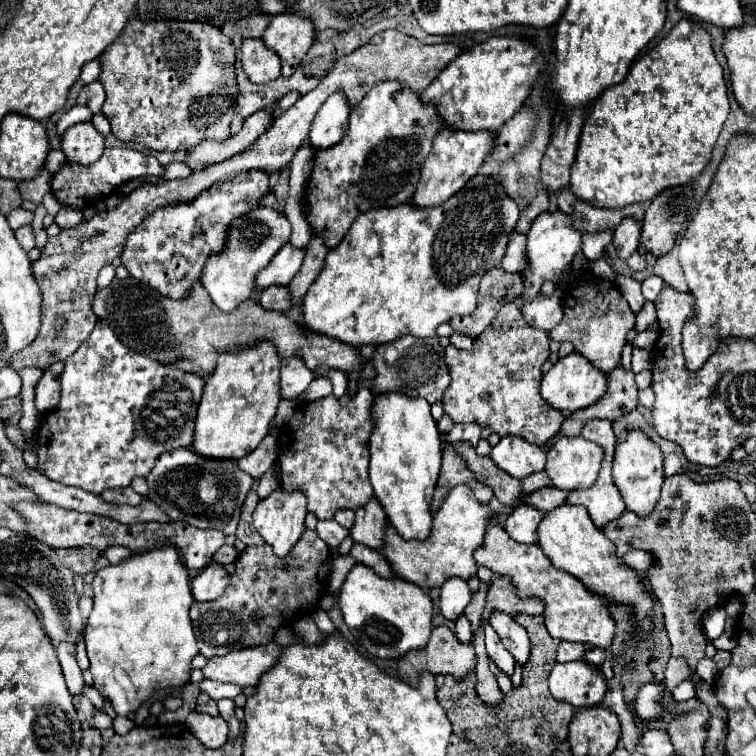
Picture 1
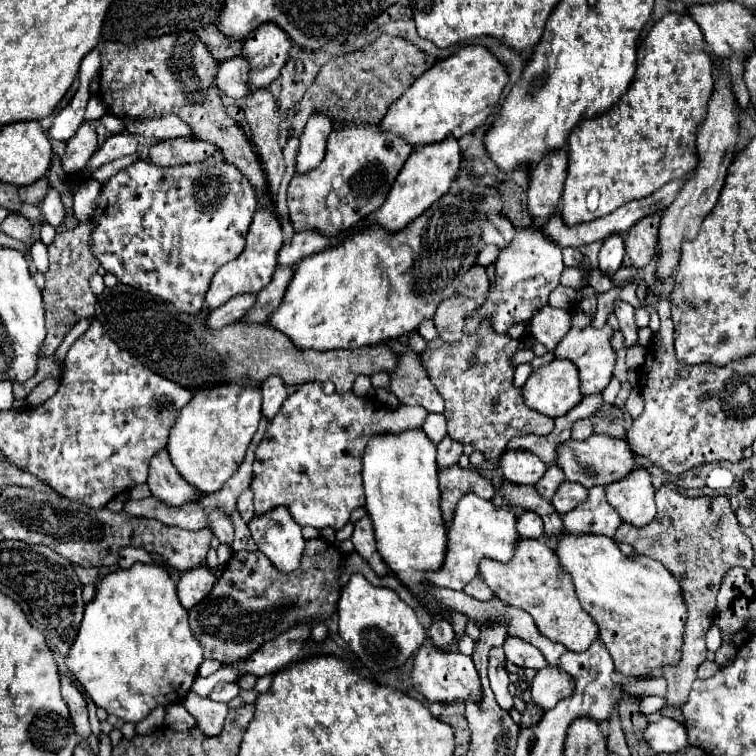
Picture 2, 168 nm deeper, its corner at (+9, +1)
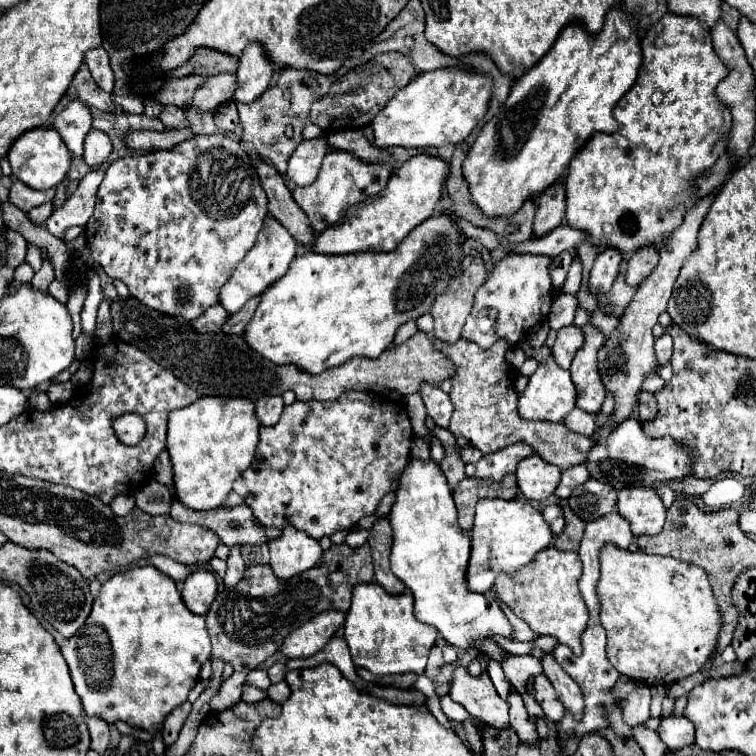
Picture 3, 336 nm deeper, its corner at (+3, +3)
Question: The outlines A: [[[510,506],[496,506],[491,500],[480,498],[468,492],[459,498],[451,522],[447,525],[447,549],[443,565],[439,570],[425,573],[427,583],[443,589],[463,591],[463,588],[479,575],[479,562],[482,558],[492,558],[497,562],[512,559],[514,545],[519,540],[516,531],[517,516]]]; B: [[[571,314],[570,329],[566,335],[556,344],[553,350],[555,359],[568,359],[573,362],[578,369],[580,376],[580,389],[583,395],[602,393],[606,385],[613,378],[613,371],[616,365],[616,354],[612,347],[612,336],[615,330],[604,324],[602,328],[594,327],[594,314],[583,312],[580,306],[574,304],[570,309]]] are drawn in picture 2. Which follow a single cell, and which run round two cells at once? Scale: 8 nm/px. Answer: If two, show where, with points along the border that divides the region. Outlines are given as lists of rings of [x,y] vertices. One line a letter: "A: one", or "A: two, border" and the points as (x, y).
A: one
B: one

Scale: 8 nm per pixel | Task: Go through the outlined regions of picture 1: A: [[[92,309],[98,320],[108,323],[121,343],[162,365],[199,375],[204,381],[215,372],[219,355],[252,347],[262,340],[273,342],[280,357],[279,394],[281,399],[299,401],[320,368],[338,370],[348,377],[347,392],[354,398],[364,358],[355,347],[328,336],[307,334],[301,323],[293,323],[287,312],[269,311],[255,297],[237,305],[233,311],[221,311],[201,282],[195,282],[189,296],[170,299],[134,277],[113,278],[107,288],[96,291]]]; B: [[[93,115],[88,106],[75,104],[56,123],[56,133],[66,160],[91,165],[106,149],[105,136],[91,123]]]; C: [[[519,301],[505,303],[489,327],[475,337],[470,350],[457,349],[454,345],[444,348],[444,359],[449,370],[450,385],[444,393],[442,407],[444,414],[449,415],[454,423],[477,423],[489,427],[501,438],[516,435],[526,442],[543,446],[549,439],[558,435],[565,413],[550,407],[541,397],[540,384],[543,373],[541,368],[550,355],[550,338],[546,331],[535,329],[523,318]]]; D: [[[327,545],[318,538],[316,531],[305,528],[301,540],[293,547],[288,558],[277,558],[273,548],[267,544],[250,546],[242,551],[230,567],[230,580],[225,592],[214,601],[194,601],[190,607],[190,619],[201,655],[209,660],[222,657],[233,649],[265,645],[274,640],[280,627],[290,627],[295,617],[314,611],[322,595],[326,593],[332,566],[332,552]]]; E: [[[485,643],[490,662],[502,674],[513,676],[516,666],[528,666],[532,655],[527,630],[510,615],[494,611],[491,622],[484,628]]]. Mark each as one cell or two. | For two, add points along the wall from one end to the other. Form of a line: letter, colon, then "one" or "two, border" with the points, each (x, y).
A: two, border (280, 358), (298, 356), (313, 372)
B: two, border (90, 122), (76, 122), (61, 137)
C: one
D: one
E: two, border (489, 625), (496, 632), (502, 644), (517, 664)

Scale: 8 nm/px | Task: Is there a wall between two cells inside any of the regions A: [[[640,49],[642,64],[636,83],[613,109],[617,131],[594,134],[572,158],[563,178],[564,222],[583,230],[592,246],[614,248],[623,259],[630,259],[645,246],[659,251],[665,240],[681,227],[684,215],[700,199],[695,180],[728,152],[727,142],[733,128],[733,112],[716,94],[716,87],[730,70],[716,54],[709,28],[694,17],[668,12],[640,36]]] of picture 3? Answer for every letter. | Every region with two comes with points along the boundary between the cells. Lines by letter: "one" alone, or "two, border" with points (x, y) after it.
A: one

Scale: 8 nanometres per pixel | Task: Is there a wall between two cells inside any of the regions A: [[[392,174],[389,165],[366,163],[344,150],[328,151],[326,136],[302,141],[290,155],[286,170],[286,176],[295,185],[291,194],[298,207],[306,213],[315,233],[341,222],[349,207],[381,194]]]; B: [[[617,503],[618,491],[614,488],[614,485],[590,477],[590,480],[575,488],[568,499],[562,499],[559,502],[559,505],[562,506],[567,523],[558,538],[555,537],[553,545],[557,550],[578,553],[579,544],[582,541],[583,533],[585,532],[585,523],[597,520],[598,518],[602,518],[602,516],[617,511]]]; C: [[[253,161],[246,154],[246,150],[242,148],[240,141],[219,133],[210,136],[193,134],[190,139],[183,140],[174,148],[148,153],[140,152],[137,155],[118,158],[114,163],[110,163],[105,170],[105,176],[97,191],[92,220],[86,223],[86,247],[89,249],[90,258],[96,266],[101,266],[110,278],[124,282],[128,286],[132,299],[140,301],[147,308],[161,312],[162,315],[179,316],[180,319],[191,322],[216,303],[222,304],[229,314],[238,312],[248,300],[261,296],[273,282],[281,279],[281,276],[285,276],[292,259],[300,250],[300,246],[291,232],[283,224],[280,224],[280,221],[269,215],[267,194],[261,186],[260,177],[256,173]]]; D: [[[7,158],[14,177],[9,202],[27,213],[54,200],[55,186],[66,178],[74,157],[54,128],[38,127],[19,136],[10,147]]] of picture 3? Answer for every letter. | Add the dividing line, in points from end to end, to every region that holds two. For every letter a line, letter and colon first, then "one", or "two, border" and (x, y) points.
A: two, border (327, 150), (313, 182), (295, 187)
B: two, border (567, 499), (568, 506), (585, 522)
C: two, border (269, 215), (263, 220), (254, 243), (220, 289), (218, 295), (219, 302)
D: two, border (14, 178), (35, 189), (54, 188)

